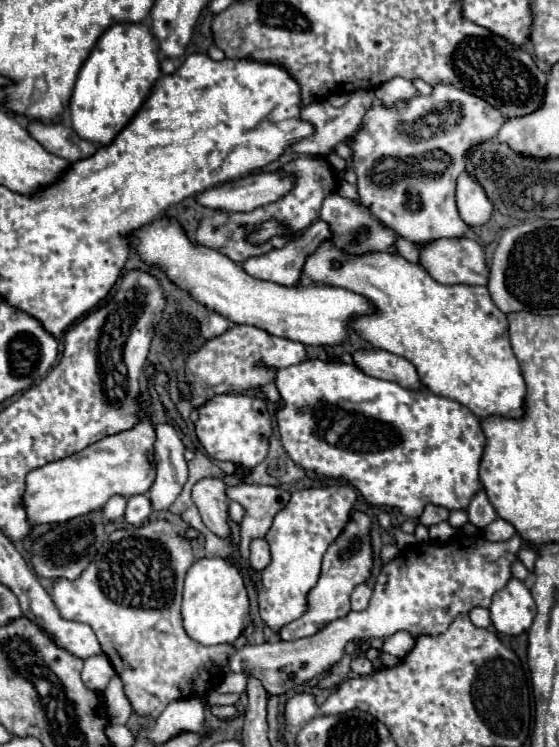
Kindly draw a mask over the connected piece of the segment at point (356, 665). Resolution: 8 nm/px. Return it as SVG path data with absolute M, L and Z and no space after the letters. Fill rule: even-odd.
M357 656L357 658L353 658L351 670L353 670L355 674L367 676L367 674L371 674L371 672L373 672L373 666L371 666L371 662L369 662L367 658L363 658L363 656Z

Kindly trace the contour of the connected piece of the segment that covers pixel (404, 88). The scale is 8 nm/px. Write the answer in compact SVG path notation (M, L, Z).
M399 76L383 82L383 84L377 88L377 100L379 100L381 104L385 104L385 106L391 106L391 104L393 104L395 100L399 100L399 98L407 100L407 98L411 98L411 96L417 96L415 86L413 86L409 80L399 78Z

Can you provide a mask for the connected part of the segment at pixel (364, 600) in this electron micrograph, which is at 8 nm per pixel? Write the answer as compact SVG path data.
M359 584L355 588L355 592L351 594L351 608L353 610L365 610L371 598L371 590L367 588L367 584Z

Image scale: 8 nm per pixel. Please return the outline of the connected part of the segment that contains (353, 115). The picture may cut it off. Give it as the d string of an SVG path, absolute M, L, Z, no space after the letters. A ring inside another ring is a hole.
M355 90L350 94L349 102L343 108L333 108L333 106L329 106L329 102L313 102L309 106L303 106L301 108L301 120L315 124L315 136L293 142L289 146L289 150L295 152L295 154L311 154L311 156L331 154L331 148L335 144L345 142L345 138L353 136L359 130L359 124L361 124L363 116L365 116L367 108L371 108L373 102L375 102L373 90Z

